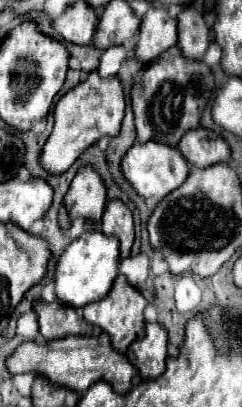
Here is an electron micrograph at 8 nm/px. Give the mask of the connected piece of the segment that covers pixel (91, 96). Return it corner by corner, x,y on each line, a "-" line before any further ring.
97,71
89,73
83,83
67,91
57,101
53,111
53,133
49,135
39,155
39,165
49,175
63,175
87,147
91,147
105,135
109,137
117,135
123,113
125,113
125,97
123,97
123,87
119,79
117,77
101,79

